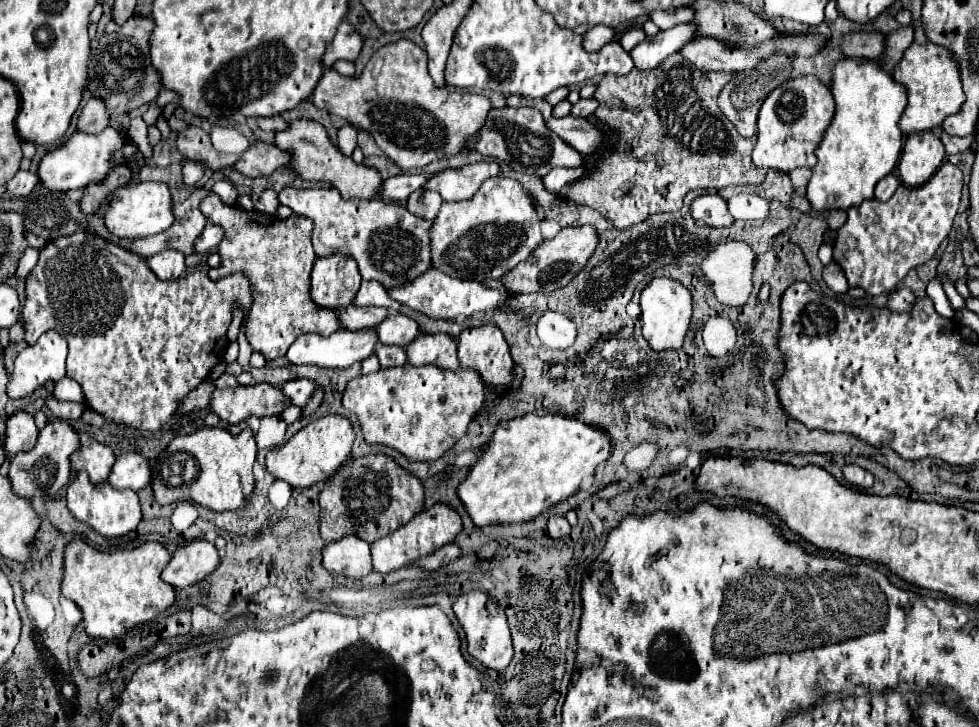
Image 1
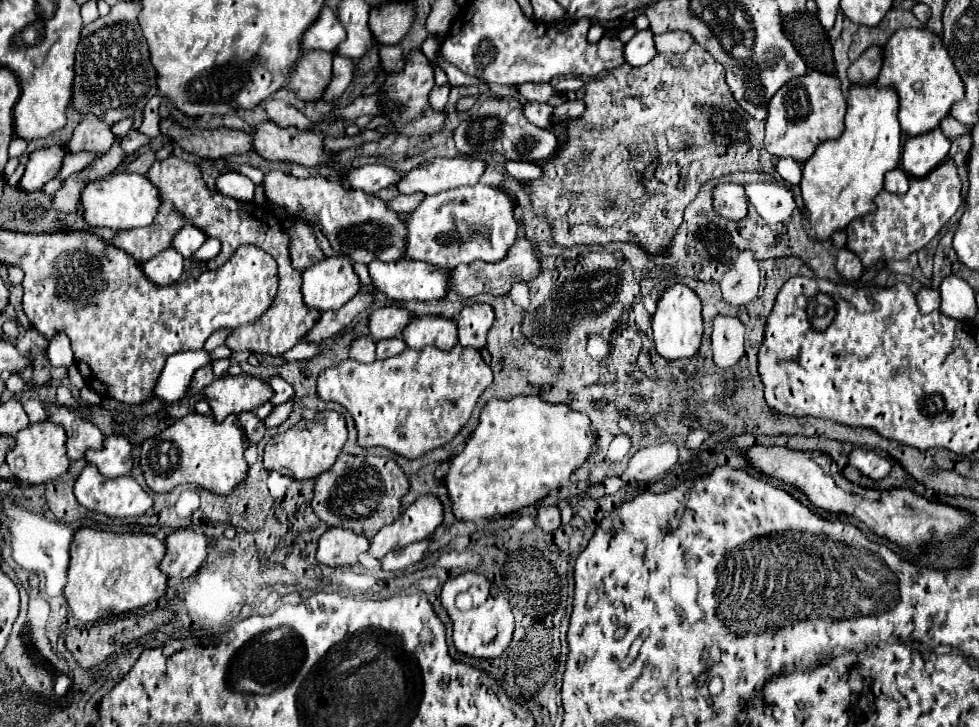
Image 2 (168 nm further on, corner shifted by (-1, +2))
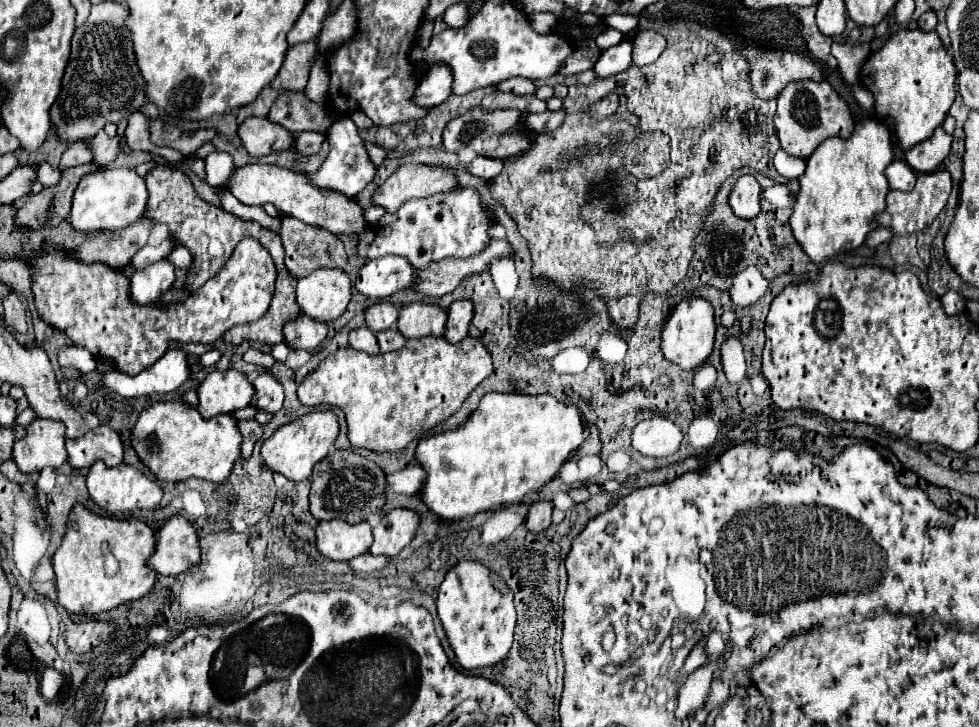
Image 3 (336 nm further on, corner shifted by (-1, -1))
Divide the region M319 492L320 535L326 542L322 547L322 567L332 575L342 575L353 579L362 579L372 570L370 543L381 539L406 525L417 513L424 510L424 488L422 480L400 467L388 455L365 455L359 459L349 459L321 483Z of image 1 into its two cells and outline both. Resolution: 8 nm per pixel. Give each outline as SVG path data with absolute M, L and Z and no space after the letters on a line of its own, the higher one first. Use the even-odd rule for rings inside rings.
M365 455L349 459L321 483L319 492L320 535L324 542L335 541L346 535L357 535L373 543L406 525L424 510L422 480L400 467L388 455Z
M346 535L322 547L322 567L332 575L362 579L372 570L370 543L357 535Z

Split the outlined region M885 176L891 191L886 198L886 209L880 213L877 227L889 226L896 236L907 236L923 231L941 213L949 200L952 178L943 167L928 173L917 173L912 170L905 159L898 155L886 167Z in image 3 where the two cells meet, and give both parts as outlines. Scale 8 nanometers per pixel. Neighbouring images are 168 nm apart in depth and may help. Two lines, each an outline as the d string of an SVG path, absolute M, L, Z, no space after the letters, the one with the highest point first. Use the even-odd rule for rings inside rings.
M900 155L886 167L885 176L891 190L908 192L916 185L917 172L913 171Z
M943 167L928 173L917 173L916 185L908 192L891 190L886 198L886 209L880 213L877 227L889 226L896 236L907 236L923 231L941 213L949 200L952 178Z

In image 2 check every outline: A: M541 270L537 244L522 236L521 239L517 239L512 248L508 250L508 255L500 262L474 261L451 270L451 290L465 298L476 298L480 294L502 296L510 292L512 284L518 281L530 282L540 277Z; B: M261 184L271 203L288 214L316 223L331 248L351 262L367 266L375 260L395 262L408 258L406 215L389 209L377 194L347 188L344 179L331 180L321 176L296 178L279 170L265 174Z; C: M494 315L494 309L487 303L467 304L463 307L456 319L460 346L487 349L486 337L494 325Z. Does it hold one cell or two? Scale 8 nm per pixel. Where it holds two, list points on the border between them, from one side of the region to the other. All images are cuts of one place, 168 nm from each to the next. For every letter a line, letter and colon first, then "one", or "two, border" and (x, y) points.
A: one
B: one
C: one

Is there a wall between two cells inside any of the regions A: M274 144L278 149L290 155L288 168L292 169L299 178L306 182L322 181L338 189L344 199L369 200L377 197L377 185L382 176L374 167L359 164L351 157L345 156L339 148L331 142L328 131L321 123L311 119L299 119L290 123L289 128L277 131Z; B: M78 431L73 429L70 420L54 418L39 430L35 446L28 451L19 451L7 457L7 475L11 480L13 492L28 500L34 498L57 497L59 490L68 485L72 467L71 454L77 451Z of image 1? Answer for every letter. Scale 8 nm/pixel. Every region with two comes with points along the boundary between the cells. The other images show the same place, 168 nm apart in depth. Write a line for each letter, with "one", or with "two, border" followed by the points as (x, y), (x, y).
A: one
B: one

